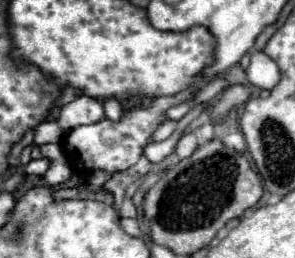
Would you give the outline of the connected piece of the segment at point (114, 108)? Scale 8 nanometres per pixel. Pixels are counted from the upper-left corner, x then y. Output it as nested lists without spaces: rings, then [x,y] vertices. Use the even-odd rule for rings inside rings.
[[[108,96],[108,98],[104,100],[104,110],[106,110],[106,116],[108,116],[110,120],[118,120],[120,114],[122,114],[122,106],[120,106],[120,102],[118,102],[114,96]]]

